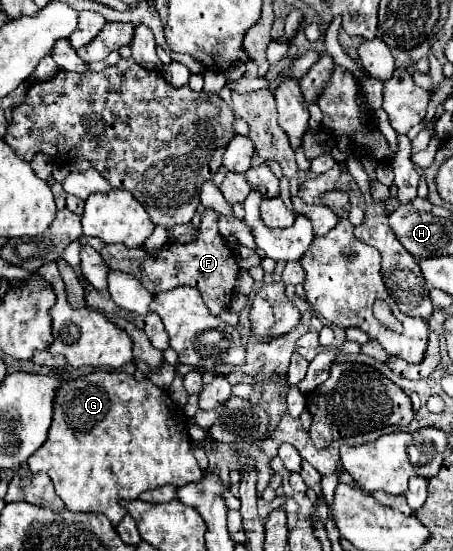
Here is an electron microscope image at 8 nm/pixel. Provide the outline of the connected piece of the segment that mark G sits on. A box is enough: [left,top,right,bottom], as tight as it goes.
[27,371,203,525]

